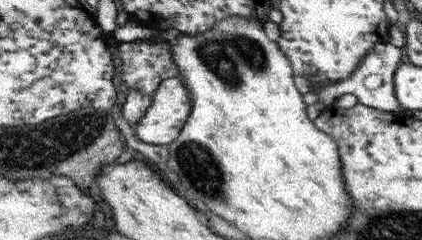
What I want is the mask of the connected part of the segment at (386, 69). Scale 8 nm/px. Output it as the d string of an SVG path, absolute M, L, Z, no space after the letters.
M390 42L374 45L366 53L366 57L362 59L361 66L356 68L354 75L350 79L336 84L324 85L324 87L322 85L322 90L316 91L319 97L318 101L326 105L326 107L330 107L335 104L340 96L352 94L358 98L361 105L366 105L379 111L406 115L405 109L402 109L400 102L396 101L397 95L394 95L394 89L396 88L393 85L394 71L399 69L400 61L402 61L400 48L392 47Z

